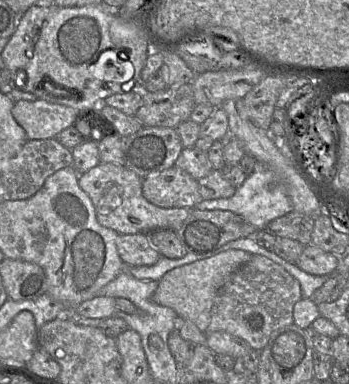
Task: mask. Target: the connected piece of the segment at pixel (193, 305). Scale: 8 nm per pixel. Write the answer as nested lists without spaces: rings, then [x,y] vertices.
[[[230,249],[212,257],[176,267],[158,281],[152,300],[173,309],[178,316],[191,321],[200,331],[205,332],[210,323],[215,294],[231,274],[251,258],[251,255],[240,249]]]

